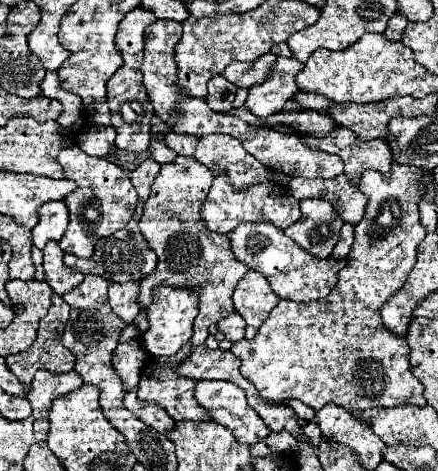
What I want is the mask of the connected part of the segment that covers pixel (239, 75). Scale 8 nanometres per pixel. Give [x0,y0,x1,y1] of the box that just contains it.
[224,53,276,87]

